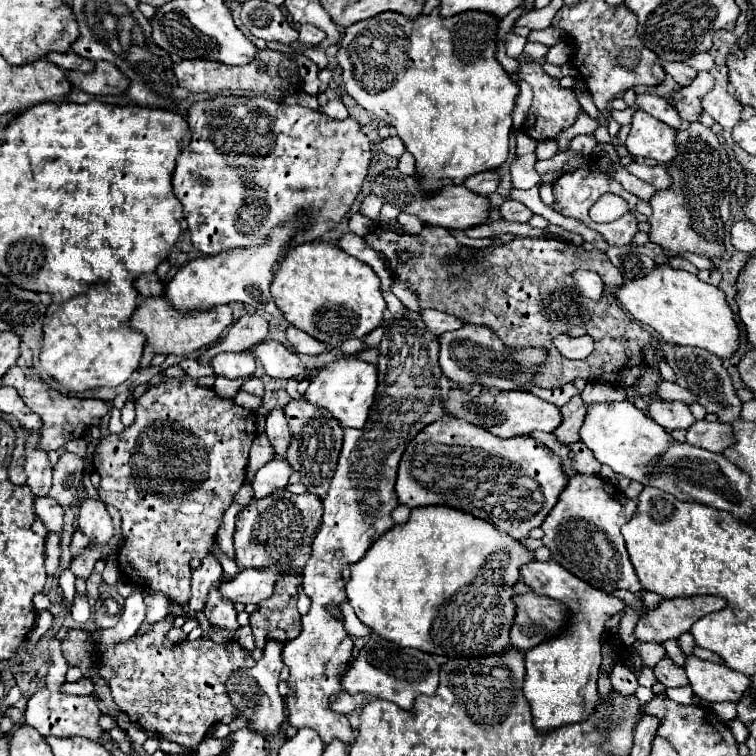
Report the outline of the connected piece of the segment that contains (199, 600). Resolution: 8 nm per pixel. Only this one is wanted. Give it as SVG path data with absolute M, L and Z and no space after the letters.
M206 555L206 559L202 561L202 567L192 573L192 597L188 601L188 617L204 609L204 601L208 599L208 589L214 581L222 577L222 573L224 571L220 563L212 555Z

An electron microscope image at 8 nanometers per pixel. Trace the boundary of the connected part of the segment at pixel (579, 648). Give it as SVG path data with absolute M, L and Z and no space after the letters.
M532 561L522 569L522 581L532 587L534 593L552 597L562 601L572 609L572 623L568 623L568 633L546 643L540 647L532 647L524 653L526 663L526 679L524 679L524 697L530 703L532 723L538 731L548 733L552 729L580 723L584 721L600 703L596 681L598 669L602 663L600 653L600 637L606 631L606 621L612 615L626 611L626 603L614 595L608 595L600 589L594 589L586 581L578 579L570 571L566 571L556 561Z

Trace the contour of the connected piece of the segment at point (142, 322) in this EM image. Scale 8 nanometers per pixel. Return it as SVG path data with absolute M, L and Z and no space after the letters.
M154 297L154 299L144 299L140 303L136 315L132 315L130 325L146 335L148 343L154 347L154 353L188 355L214 343L230 323L232 323L232 309L228 305L212 307L212 311L200 311L200 315L176 315L176 311L168 307L168 299Z

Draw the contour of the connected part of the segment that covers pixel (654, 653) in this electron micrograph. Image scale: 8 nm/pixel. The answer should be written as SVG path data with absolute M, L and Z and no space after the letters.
M636 641L634 643L634 649L638 651L640 659L642 659L642 665L648 665L654 669L654 665L664 657L666 649L664 645L658 645L658 643L642 643L642 641Z

